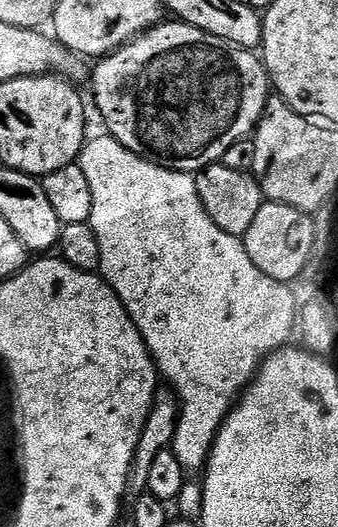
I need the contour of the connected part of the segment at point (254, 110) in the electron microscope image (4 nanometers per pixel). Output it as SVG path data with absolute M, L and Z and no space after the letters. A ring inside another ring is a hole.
M176 19L156 25L94 65L93 97L109 128L108 136L123 143L127 151L180 173L196 175L208 165L218 164L224 153L256 130L271 96L269 73L254 50L232 45Z

